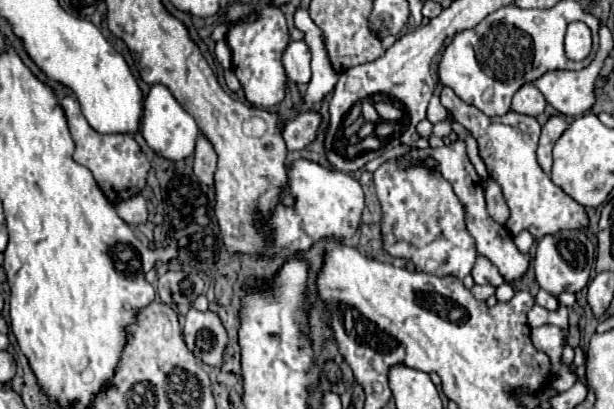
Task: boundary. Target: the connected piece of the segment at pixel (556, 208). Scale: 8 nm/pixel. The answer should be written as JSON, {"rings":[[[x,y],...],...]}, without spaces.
{"rings":[[[449,87],[441,89],[441,103],[445,109],[453,113],[455,121],[459,121],[475,137],[479,145],[479,155],[487,165],[489,177],[501,185],[503,197],[511,209],[511,217],[505,223],[511,235],[517,235],[525,229],[539,241],[545,235],[553,235],[561,229],[589,227],[589,217],[585,207],[573,201],[563,189],[559,189],[535,159],[535,149],[541,134],[541,125],[537,123],[535,117],[509,111],[503,117],[489,119],[477,107],[461,101],[455,95],[455,91]]]}

